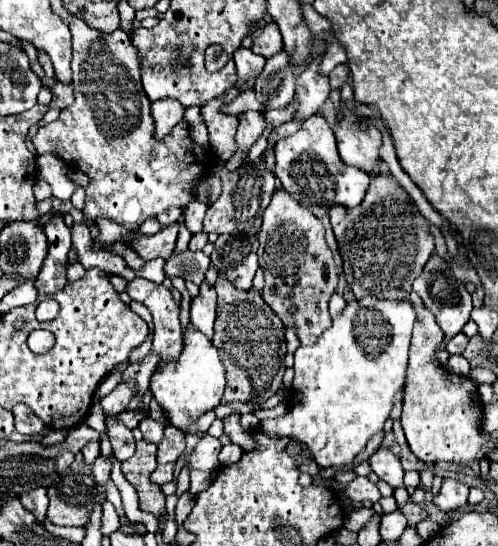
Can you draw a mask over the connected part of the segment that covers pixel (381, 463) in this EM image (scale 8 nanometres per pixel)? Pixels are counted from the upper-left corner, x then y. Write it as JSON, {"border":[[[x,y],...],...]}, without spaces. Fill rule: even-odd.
{"border":[[[378,448],[378,450],[370,456],[368,464],[372,466],[374,474],[376,474],[380,480],[388,482],[388,484],[394,486],[394,488],[402,486],[404,470],[402,470],[402,466],[400,466],[398,456],[394,456],[388,448]]]}

